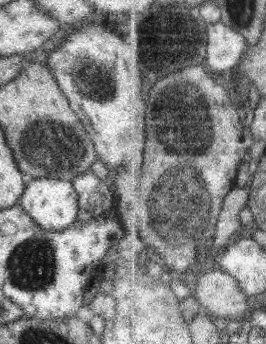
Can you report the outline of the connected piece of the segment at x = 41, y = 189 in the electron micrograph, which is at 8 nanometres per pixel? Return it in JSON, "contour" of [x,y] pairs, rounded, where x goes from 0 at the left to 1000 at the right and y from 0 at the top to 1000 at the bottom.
{"contour":[[[105,517],[68,596],[177,672],[237,672],[293,634],[286,552],[248,520]]]}

